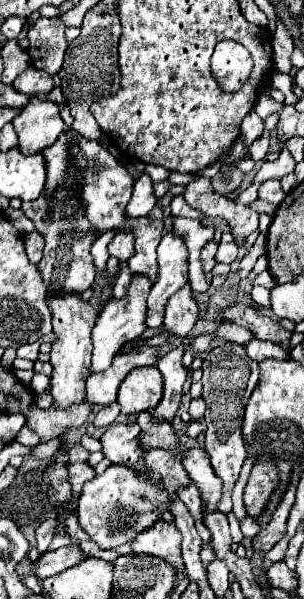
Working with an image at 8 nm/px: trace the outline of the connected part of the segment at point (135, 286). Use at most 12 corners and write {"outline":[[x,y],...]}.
{"outline":[[134,274],[92,328],[90,372],[146,330],[148,276]]}

